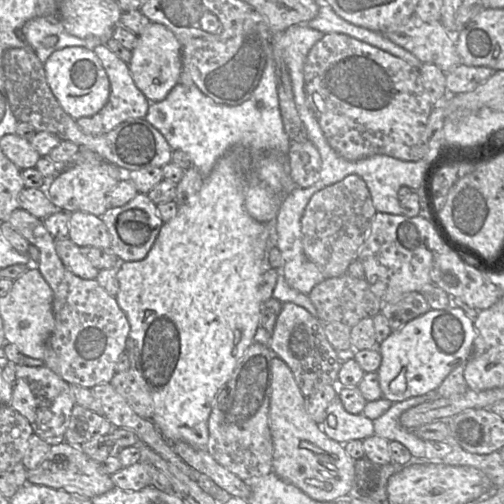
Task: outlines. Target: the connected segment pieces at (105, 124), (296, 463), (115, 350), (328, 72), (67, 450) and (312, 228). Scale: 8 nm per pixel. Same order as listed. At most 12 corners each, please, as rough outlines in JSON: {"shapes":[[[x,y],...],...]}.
{"shapes":[[[106,45],[93,49],[110,82],[105,106],[76,120],[87,134],[144,119],[150,101],[127,63]],[[274,357],[272,471],[314,500],[347,496],[354,460]],[[43,219],[8,222],[39,249],[55,325],[44,365],[68,384],[110,383],[129,321],[96,279],[63,264]],[[327,33],[304,89],[342,158],[419,161],[419,69]],[[67,442],[51,446],[27,483],[88,499],[114,487],[99,462]],[[349,175],[313,194],[303,250],[324,280],[358,259],[375,214]]]}

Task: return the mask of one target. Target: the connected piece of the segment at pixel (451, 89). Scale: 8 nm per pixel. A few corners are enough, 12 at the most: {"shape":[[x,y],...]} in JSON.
{"shape":[[459,64],[446,72],[449,94],[474,90],[495,72]]}

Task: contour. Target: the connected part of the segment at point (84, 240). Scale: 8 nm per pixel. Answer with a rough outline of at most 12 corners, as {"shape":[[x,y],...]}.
{"shape":[[69,213],[68,237],[79,247],[111,247],[102,218]]}

